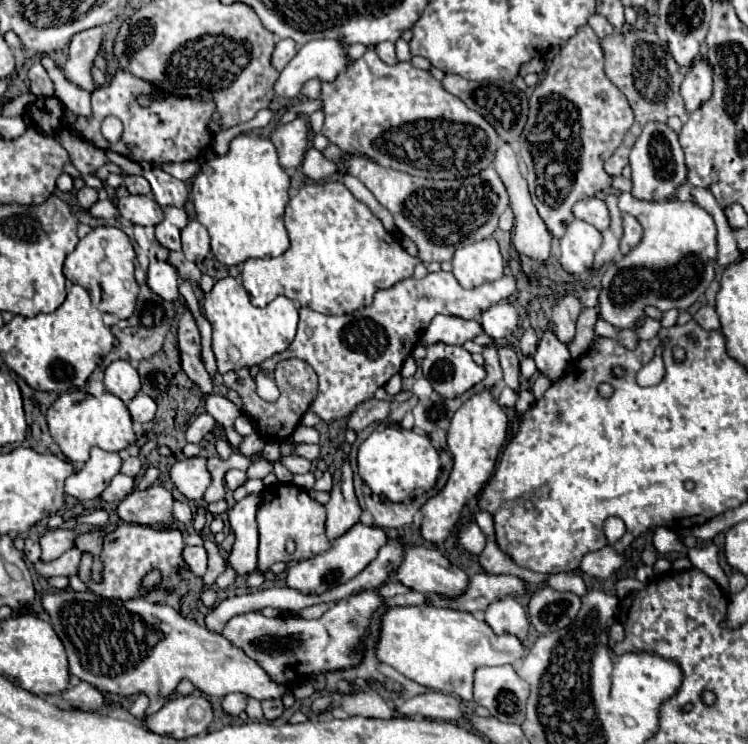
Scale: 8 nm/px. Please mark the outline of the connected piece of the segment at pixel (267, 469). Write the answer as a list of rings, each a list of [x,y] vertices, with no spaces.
[[[258,457],[258,467],[250,467],[247,469],[248,479],[263,479],[273,471],[273,466],[264,458]]]

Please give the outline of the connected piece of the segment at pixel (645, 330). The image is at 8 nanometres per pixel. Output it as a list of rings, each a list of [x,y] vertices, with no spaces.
[[[646,318],[646,322],[640,326],[640,328],[636,328],[636,334],[642,338],[642,340],[652,340],[658,332],[660,332],[660,322],[658,320],[652,320],[652,318]]]

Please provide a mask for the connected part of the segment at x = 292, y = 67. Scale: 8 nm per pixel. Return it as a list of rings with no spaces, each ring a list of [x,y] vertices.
[[[312,40],[284,66],[274,84],[274,96],[284,100],[296,98],[304,82],[310,78],[330,82],[348,62],[350,58],[344,54],[344,44],[340,40]]]

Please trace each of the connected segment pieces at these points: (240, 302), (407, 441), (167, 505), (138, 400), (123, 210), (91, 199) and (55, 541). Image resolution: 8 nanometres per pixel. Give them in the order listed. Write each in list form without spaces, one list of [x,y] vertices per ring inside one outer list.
[[[232,276],[222,278],[214,284],[212,292],[204,299],[203,312],[214,330],[212,350],[220,374],[262,364],[272,354],[284,352],[292,344],[298,326],[298,308],[290,298],[278,296],[268,306],[256,308],[250,304],[250,296],[244,286]]]
[[[386,426],[374,430],[358,448],[358,474],[378,496],[384,496],[392,502],[402,502],[414,498],[430,488],[434,488],[440,474],[440,458],[428,436],[420,436],[414,430],[400,426]]]
[[[152,486],[146,490],[134,490],[126,496],[116,512],[124,522],[134,522],[142,526],[162,526],[174,522],[172,516],[172,494],[162,486]]]
[[[138,392],[130,400],[128,410],[130,410],[130,416],[134,422],[150,422],[156,414],[156,402],[150,396],[146,396],[144,392]]]
[[[126,196],[118,200],[118,210],[122,218],[140,226],[156,226],[164,220],[162,208],[150,196]]]
[[[84,186],[82,190],[78,190],[78,202],[82,204],[82,208],[90,208],[96,200],[98,200],[98,192],[94,188]]]
[[[64,528],[48,530],[40,538],[40,548],[42,548],[40,560],[42,562],[56,560],[58,556],[62,556],[66,550],[70,550],[74,546],[74,538],[76,538],[76,534],[72,530],[64,530]]]

